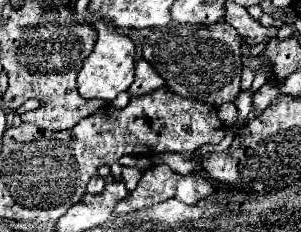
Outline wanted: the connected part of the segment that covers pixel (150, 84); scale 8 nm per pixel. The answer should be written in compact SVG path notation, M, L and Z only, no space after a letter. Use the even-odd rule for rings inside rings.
M146 59L136 61L136 79L130 85L128 95L138 97L138 95L146 95L150 91L156 91L164 87L164 79L154 71L154 67L150 67L150 63L146 63Z

